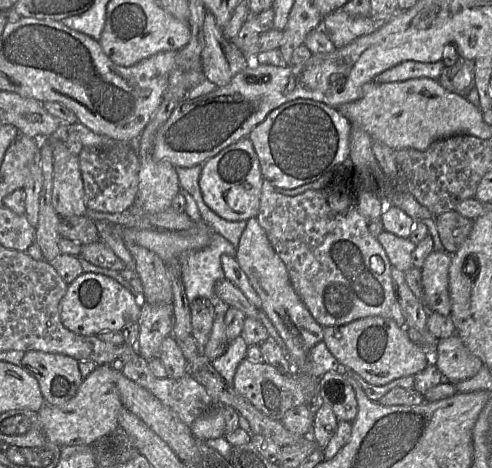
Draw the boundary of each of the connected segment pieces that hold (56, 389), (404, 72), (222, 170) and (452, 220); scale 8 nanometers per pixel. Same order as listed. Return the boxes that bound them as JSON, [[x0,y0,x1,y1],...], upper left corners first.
[[20,350,83,405],[374,60,446,83],[199,137,263,221],[435,210,474,254]]

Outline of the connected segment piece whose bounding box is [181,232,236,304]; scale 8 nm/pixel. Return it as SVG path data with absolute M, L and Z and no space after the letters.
M214 232L210 243L205 248L185 254L181 257L182 279L189 304L199 297L208 298L214 302L220 300L215 294L215 285L225 278L221 264L221 256L223 254L236 255L236 247L224 236Z

